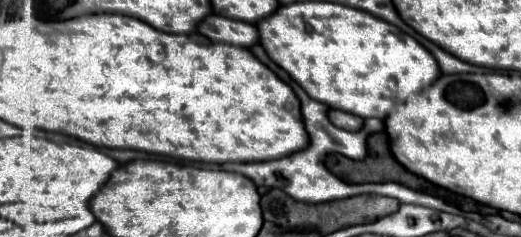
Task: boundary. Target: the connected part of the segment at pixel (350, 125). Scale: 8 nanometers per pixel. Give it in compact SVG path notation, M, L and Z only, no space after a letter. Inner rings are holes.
M328 109L328 117L330 117L332 125L336 125L340 129L346 129L346 131L358 131L362 127L362 117L354 117L350 113Z

